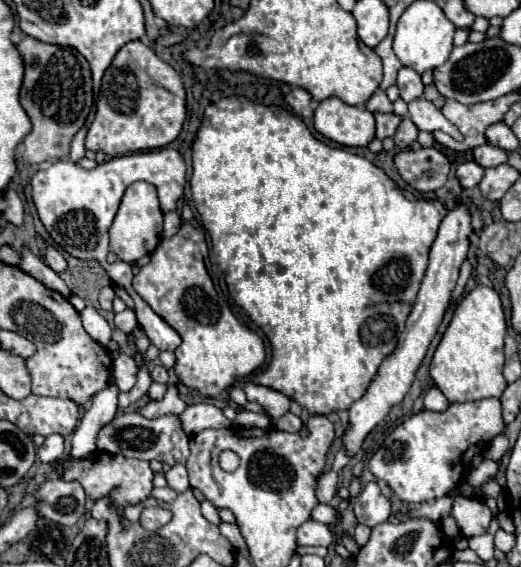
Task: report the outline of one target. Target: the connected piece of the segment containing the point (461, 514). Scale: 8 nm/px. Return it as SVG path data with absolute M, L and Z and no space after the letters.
M465 496L455 498L451 516L457 520L465 538L485 534L493 520L493 514L483 502L483 498L465 498Z

